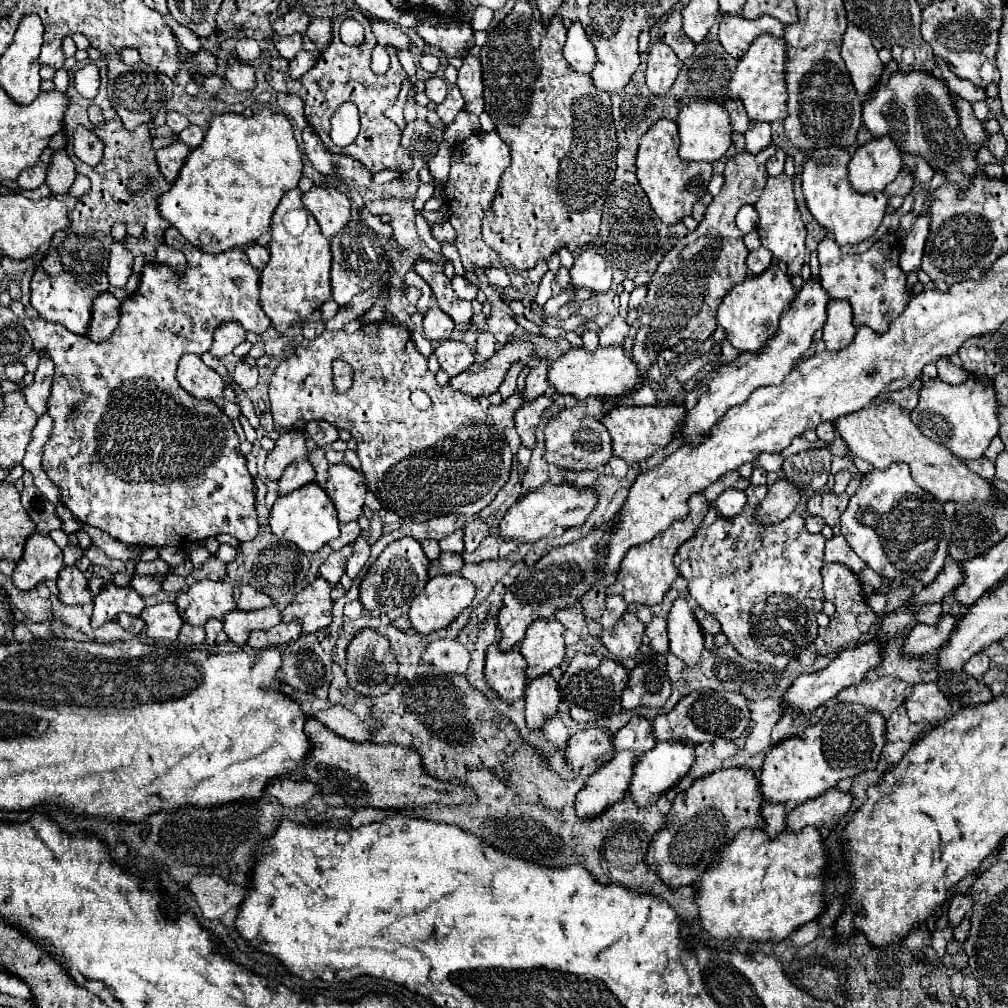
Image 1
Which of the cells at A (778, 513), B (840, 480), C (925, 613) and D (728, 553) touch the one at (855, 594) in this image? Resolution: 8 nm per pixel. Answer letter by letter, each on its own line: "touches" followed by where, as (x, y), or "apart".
A: apart
B: apart
C: apart
D: touches (822, 581)

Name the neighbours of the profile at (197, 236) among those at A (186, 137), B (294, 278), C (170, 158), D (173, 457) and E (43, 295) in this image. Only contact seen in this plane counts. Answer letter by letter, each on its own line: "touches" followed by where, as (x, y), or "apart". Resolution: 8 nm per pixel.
A: touches (201, 142)
B: touches (277, 206)
C: touches (181, 167)
D: touches (201, 248)
E: touches (159, 209)

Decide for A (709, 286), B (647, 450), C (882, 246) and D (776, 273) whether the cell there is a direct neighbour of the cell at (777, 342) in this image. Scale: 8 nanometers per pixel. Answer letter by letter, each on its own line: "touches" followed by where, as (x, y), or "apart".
A: apart
B: touches (683, 422)
C: touches (823, 287)
D: touches (775, 331)

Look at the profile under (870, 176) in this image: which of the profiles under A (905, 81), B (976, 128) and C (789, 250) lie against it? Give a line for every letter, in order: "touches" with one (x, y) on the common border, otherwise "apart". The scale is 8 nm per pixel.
A: touches (893, 140)
B: apart
C: apart

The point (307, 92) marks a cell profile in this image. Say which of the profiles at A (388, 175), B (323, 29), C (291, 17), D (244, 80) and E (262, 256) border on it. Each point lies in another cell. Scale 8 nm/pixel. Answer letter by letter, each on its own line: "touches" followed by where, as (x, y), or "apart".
A: touches (390, 168)
B: touches (331, 37)
C: apart
D: apart
E: apart

